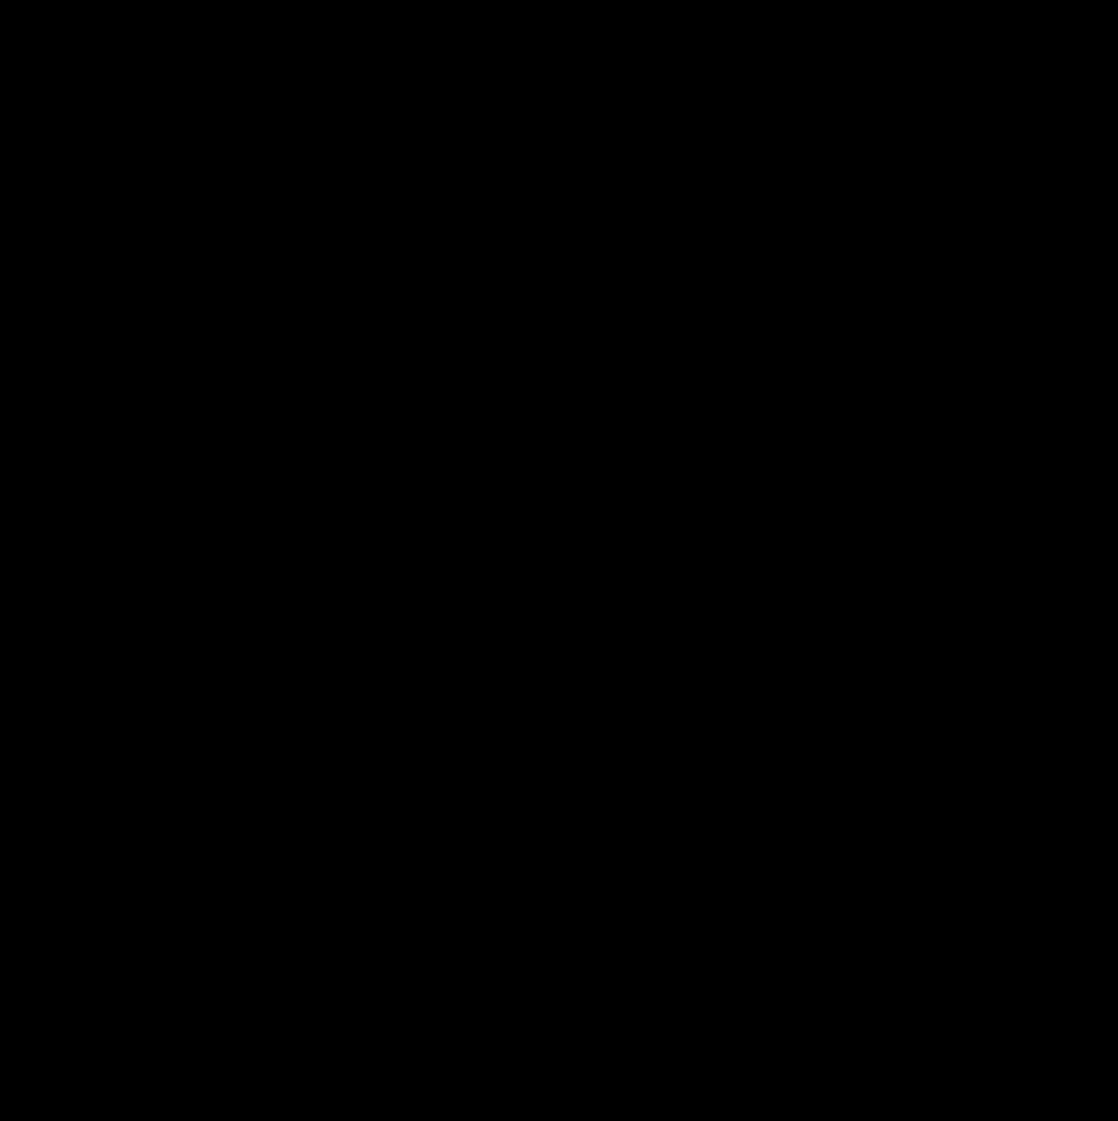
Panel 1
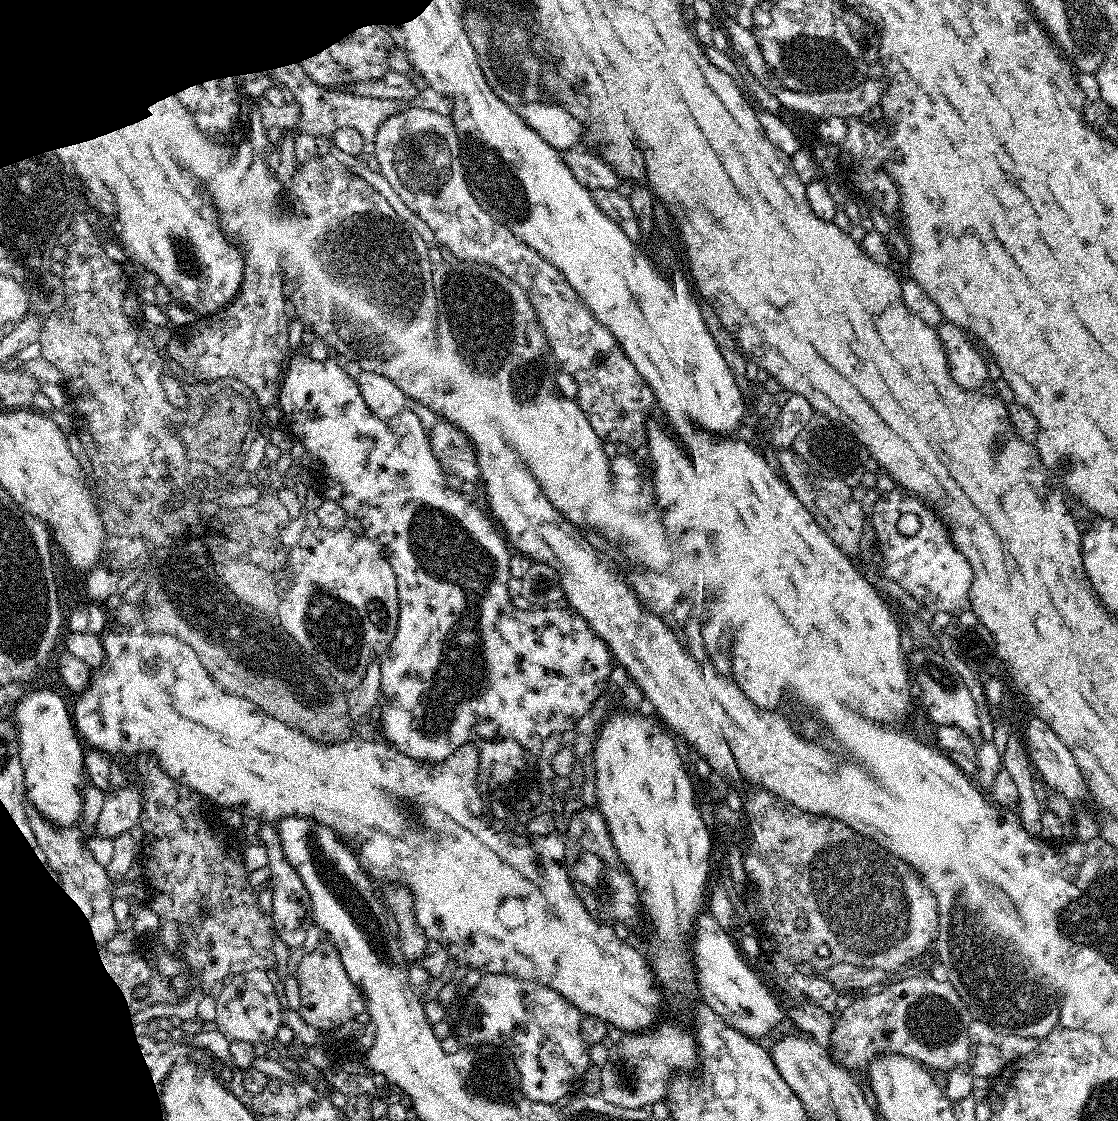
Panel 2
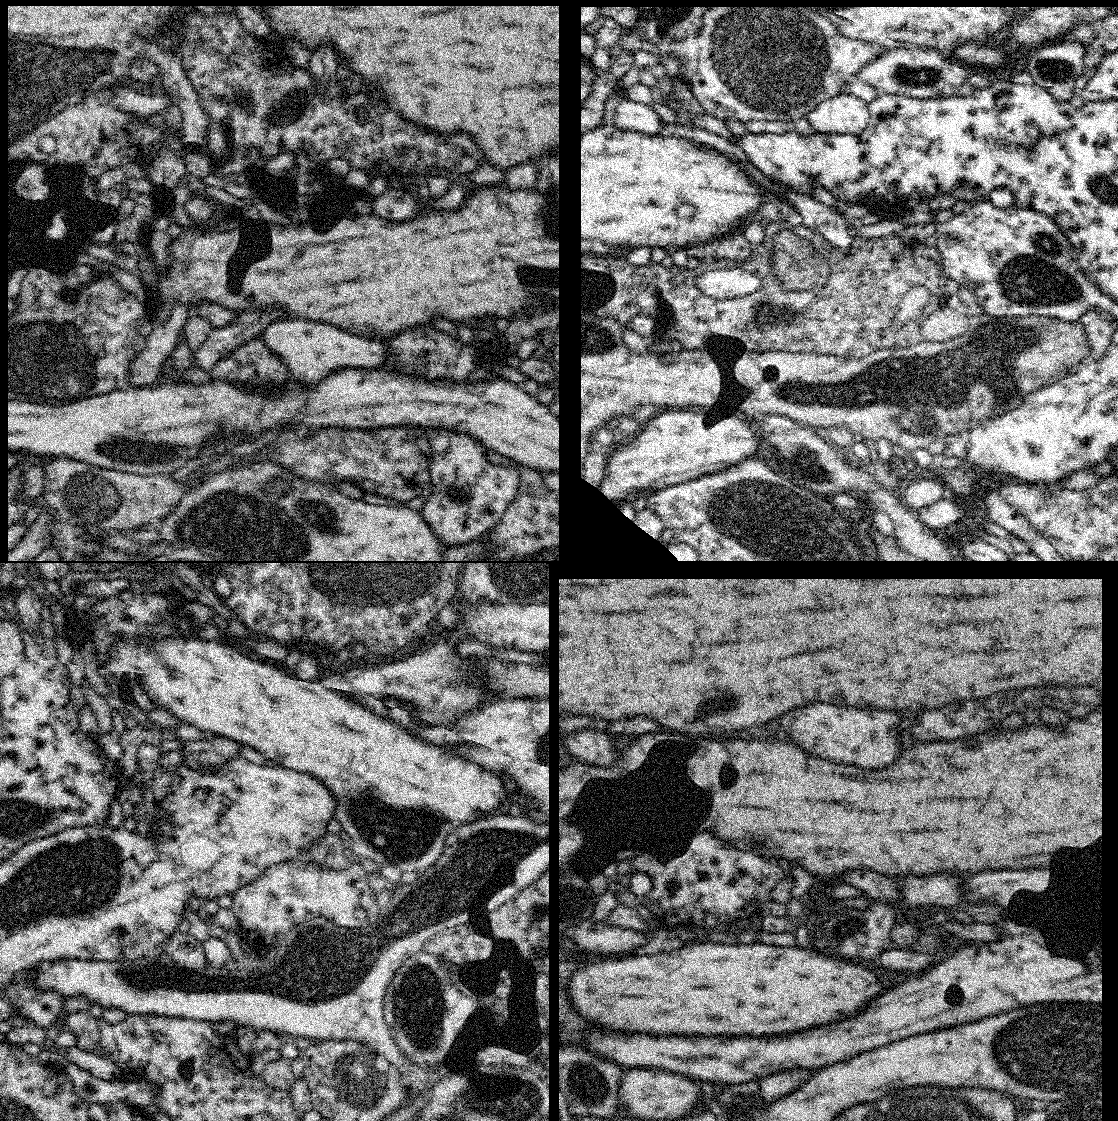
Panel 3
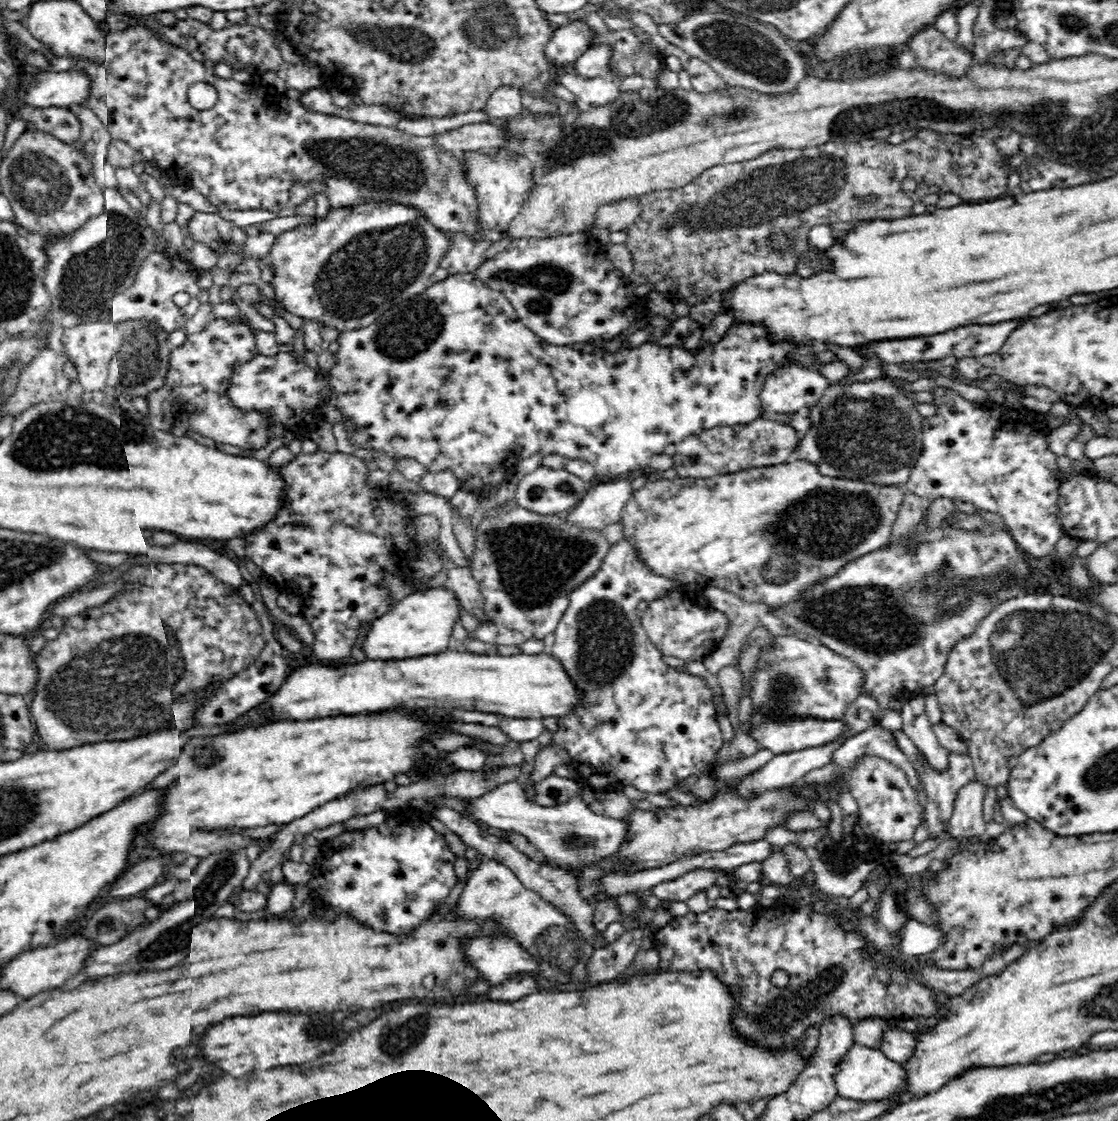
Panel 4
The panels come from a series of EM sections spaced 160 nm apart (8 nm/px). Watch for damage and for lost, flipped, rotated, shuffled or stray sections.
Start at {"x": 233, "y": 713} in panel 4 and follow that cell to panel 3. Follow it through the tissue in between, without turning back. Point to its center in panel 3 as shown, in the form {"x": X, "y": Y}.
{"x": 770, "y": 1088}

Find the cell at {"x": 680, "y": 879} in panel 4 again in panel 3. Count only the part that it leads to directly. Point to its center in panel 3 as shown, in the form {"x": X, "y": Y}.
{"x": 393, "y": 205}

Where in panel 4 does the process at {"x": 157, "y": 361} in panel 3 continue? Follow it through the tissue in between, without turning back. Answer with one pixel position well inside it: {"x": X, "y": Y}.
{"x": 915, "y": 723}

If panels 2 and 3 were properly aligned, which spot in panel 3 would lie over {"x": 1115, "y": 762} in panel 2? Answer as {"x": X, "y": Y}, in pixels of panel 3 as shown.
{"x": 989, "y": 842}

